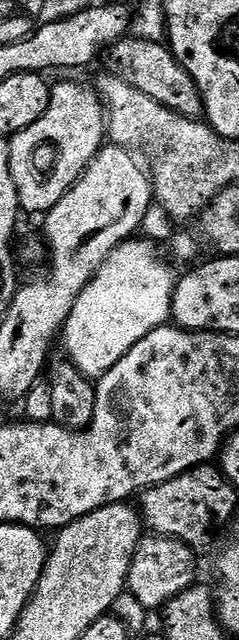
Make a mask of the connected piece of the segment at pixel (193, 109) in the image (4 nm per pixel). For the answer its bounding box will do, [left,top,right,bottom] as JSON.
[107,36,204,120]

